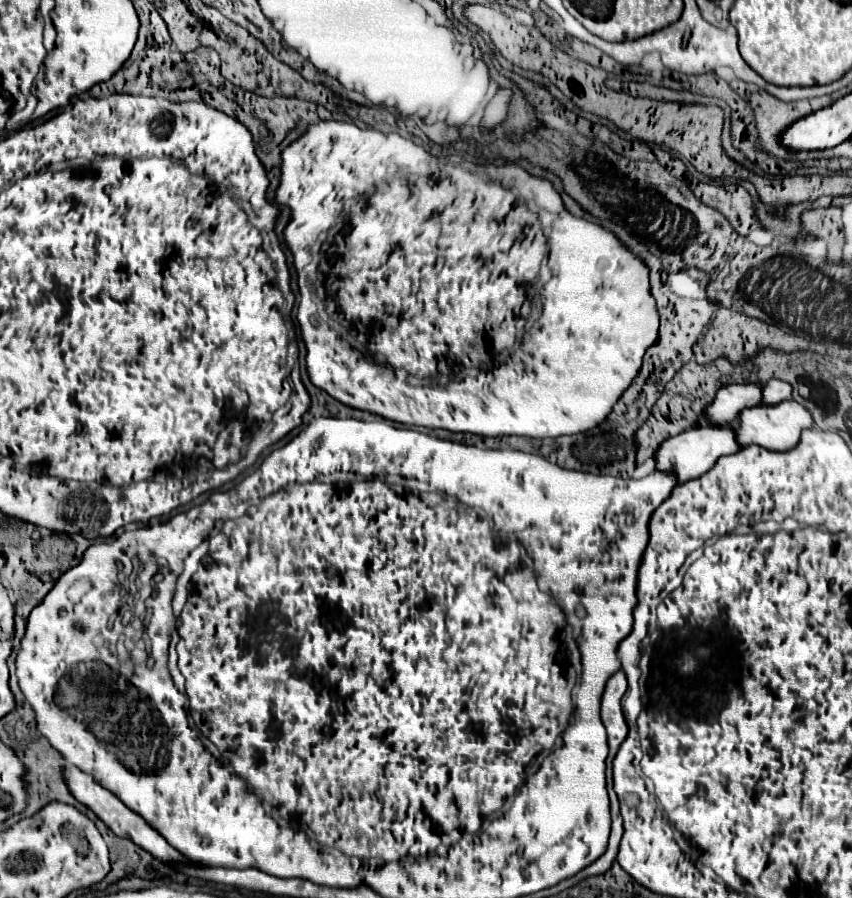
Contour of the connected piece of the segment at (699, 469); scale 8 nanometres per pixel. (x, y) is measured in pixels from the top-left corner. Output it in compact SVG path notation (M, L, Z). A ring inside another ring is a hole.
M713 425L693 427L675 437L669 437L667 441L663 441L663 445L659 445L659 449L655 451L655 469L675 473L677 485L683 485L707 473L719 457L731 455L735 451L739 451L739 443L735 441L735 433L731 427L713 427Z

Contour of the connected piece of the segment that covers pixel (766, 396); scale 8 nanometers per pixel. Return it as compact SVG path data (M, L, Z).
M771 379L763 385L763 405L779 405L779 401L791 399L791 385L779 379Z

